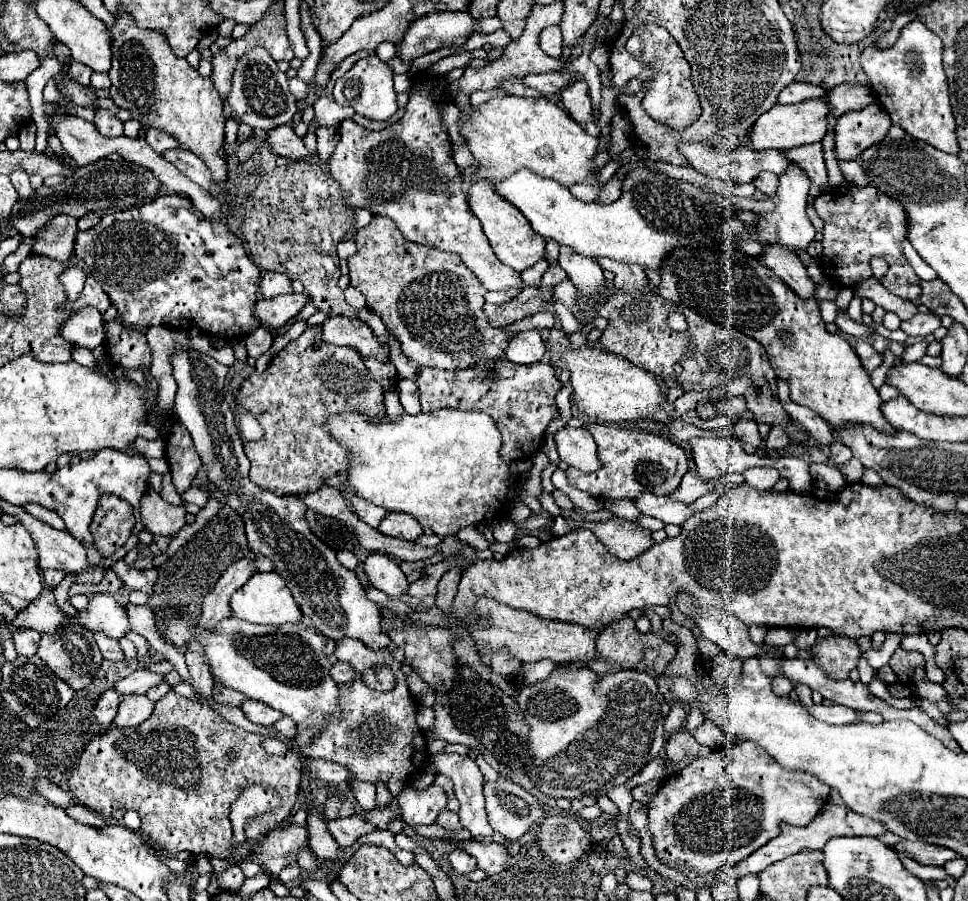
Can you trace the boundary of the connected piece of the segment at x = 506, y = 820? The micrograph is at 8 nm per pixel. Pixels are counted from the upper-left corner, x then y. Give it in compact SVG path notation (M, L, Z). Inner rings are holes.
M498 778L484 786L490 826L508 840L522 838L546 812L544 804L512 780Z

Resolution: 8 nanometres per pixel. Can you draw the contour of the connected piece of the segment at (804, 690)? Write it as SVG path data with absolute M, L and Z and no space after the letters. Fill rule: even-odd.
M794 682L794 692L798 694L800 702L802 702L806 708L810 708L810 706L812 706L812 690L810 690L806 684Z

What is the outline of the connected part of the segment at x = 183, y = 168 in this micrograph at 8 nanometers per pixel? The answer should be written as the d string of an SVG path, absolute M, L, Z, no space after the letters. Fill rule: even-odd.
M170 148L162 152L162 158L168 160L170 164L174 164L184 176L188 176L190 180L194 180L196 184L200 184L202 188L212 190L212 176L206 168L206 164L202 164L200 158L196 158L192 152L184 150L184 148Z

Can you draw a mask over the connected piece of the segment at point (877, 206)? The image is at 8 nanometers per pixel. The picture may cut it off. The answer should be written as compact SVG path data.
M846 182L842 184L842 194L838 190L820 194L814 200L814 208L824 220L822 264L828 274L832 274L834 270L838 272L840 284L854 288L858 282L872 278L870 260L878 256L884 258L890 266L888 272L882 276L882 284L888 292L904 300L914 300L922 294L920 278L916 276L916 272L912 272L912 266L902 252L902 242L908 234L908 216L898 200L892 200L884 192L876 190L874 184L856 186Z

